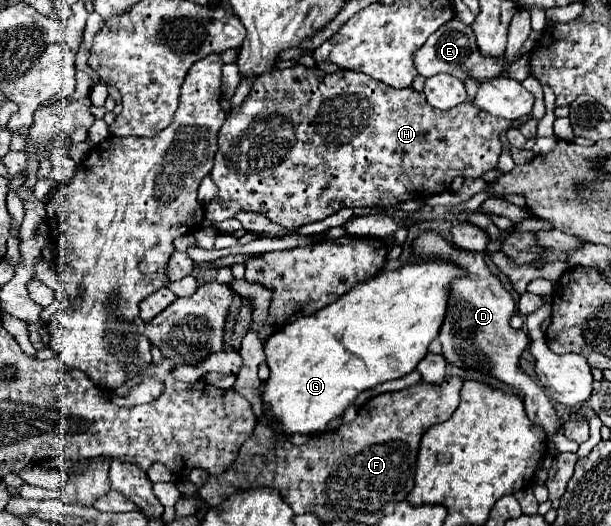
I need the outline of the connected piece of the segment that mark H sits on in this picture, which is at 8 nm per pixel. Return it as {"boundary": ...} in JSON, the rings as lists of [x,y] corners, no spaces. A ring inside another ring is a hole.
{"boundary":[[[295,65],[291,69],[275,69],[275,71],[261,75],[253,83],[251,93],[243,101],[241,109],[233,111],[227,117],[227,121],[223,123],[223,127],[219,129],[219,149],[217,149],[215,165],[211,171],[211,177],[213,177],[215,185],[219,187],[219,193],[207,205],[205,219],[211,223],[221,223],[225,219],[235,217],[241,211],[251,211],[251,213],[261,213],[261,215],[269,217],[273,223],[279,223],[285,229],[295,229],[305,223],[321,221],[329,215],[337,213],[343,207],[391,207],[391,205],[399,205],[407,199],[421,199],[421,197],[427,199],[435,193],[449,189],[449,185],[455,177],[481,177],[483,173],[497,169],[497,159],[501,155],[499,133],[509,127],[519,127],[519,123],[497,119],[493,115],[485,115],[477,107],[473,107],[471,103],[461,103],[449,111],[433,111],[433,107],[429,107],[429,103],[425,103],[425,93],[417,93],[413,87],[395,89],[395,87],[389,87],[389,85],[385,85],[365,73],[357,73],[357,71],[317,75],[313,69],[309,69],[305,65]]]}

